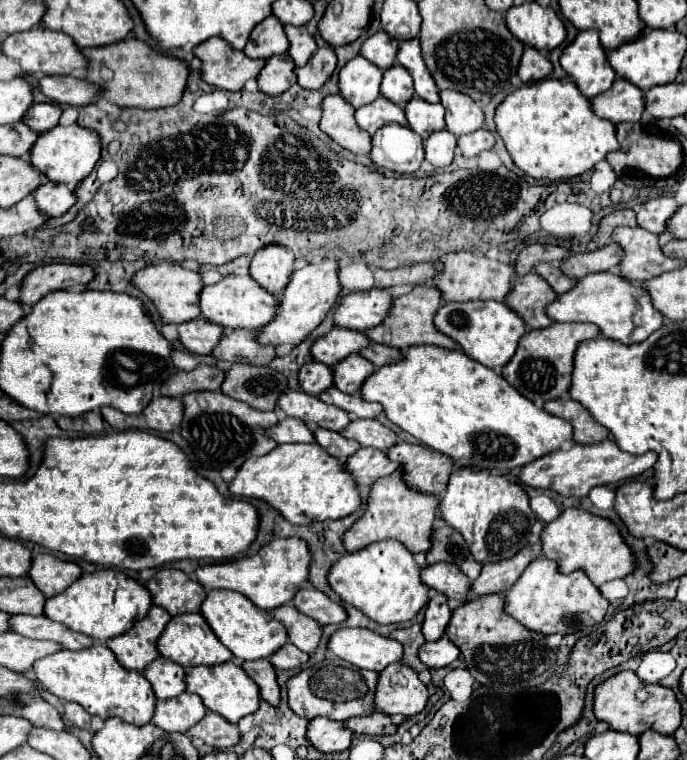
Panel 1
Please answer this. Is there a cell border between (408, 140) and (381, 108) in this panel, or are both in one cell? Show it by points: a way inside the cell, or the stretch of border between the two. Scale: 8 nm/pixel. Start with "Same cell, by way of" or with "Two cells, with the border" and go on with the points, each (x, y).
Two cells, with the border (372, 135), (375, 135), (379, 128), (383, 128), (387, 124), (408, 125)

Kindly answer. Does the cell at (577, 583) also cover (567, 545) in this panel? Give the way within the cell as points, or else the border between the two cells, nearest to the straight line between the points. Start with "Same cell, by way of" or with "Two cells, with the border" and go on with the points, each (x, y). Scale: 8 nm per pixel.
Two cells, with the border (541, 556), (556, 562), (560, 575), (570, 575), (571, 572), (583, 571), (584, 575), (587, 575), (588, 579), (599, 589)

